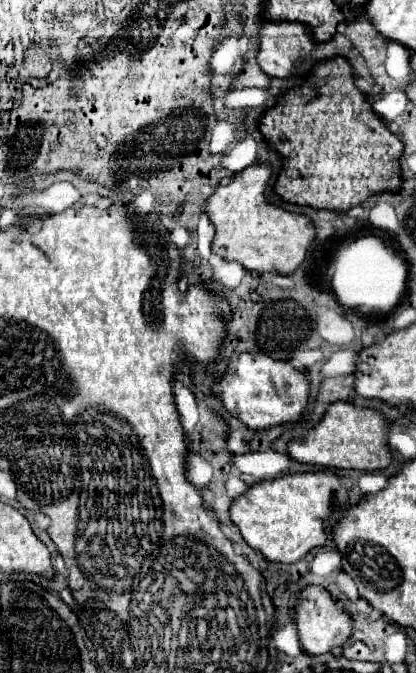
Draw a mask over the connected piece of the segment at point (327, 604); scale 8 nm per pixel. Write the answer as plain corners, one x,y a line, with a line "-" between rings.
306,586
306,588
302,588
300,596
298,596
296,604
294,604
294,610
296,610
294,622
296,622
300,646
310,656
338,650
348,640
348,636
352,634
352,618
342,608
338,608
334,604
330,594
322,586

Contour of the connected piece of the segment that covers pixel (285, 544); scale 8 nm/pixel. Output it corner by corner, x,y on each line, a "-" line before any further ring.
296,472
276,480
252,484
242,496
232,500
230,520
238,526
246,544
260,550
272,562
298,562
312,548
326,542
324,522
330,516
340,516
348,506
348,490
340,486
332,472

